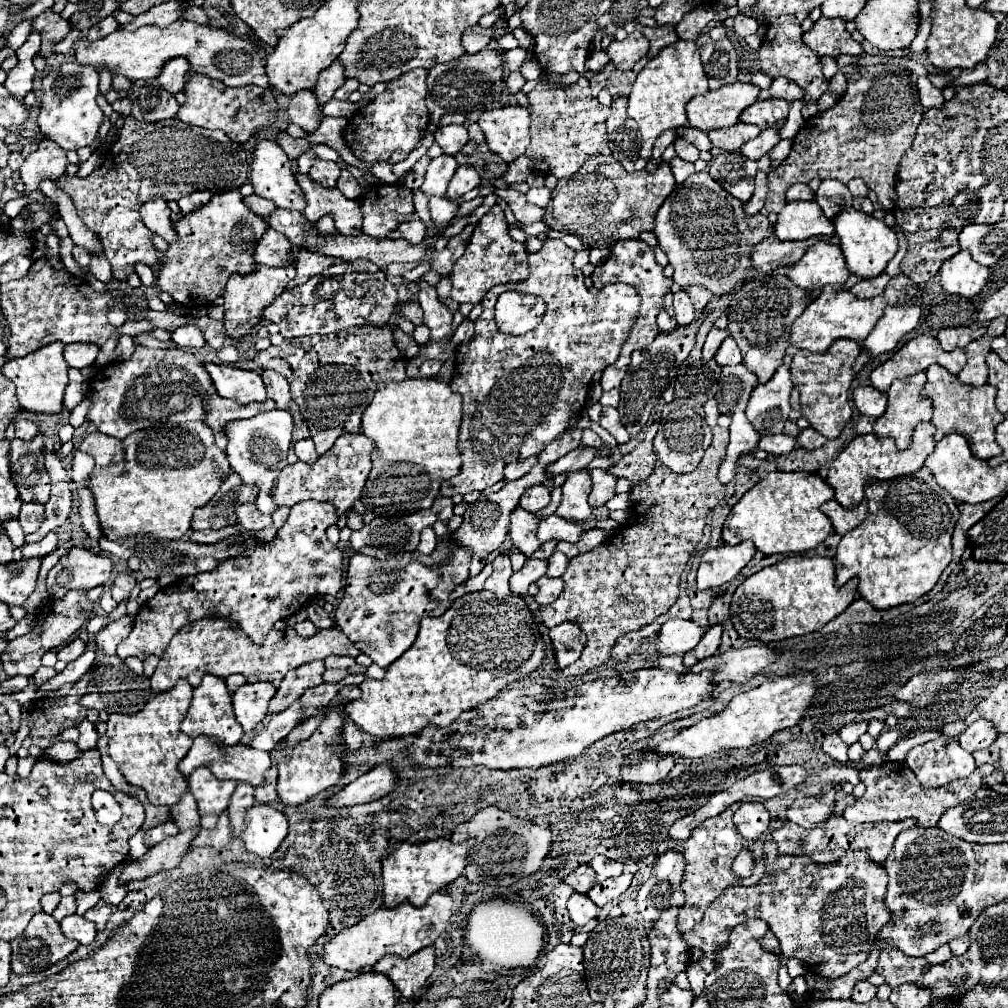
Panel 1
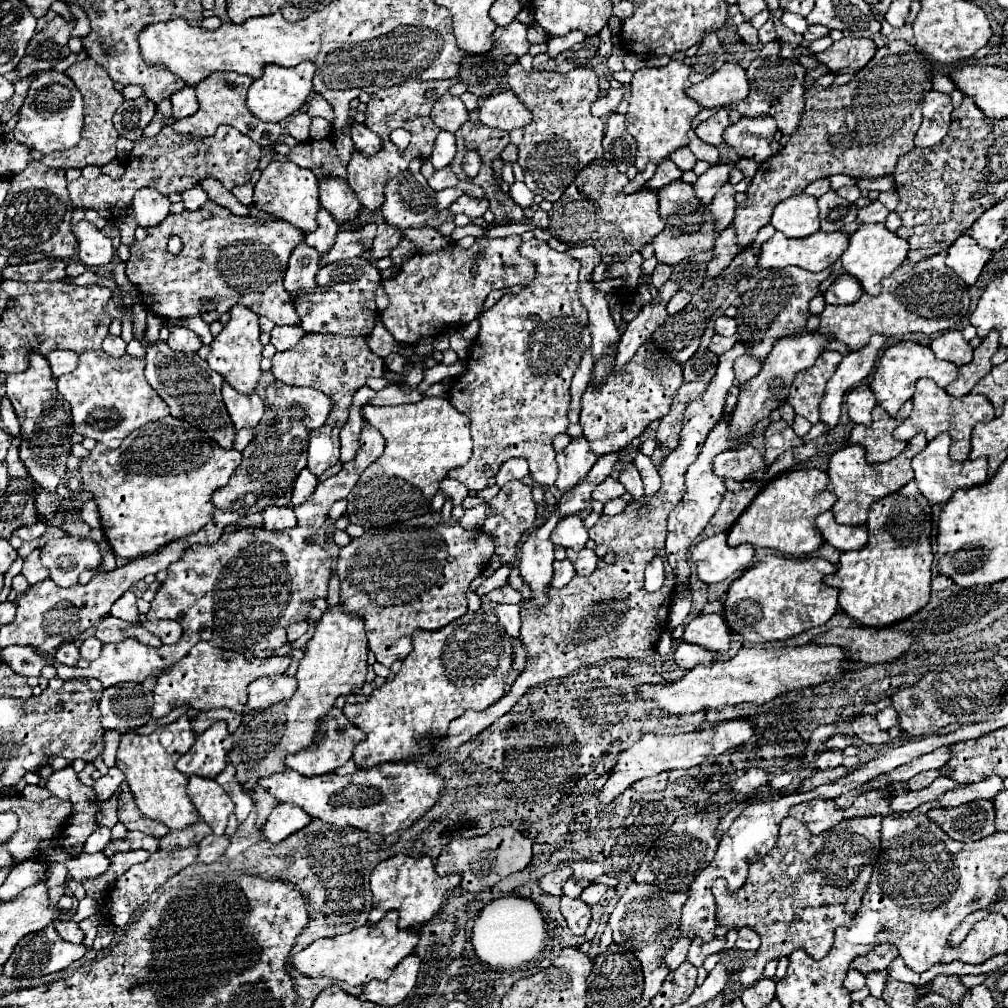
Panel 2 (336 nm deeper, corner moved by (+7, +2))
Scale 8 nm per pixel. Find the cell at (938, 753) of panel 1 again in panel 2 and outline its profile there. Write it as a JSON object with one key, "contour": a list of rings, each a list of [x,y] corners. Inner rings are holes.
{"contour":[[[940,769],[918,773],[918,775],[914,775],[914,777],[908,781],[908,789],[912,789],[912,791],[920,791],[920,789],[928,787],[936,777],[940,777]]]}

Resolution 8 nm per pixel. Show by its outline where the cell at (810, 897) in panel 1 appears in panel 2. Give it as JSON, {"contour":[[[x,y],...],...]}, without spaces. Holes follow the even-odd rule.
{"contour":[[[882,815],[866,819],[844,819],[836,827],[820,835],[812,835],[800,821],[786,817],[780,823],[776,847],[764,859],[750,865],[746,883],[742,887],[730,891],[726,879],[714,881],[712,895],[716,899],[716,925],[726,929],[752,927],[762,939],[760,949],[752,959],[746,961],[744,971],[738,975],[738,981],[744,987],[758,981],[758,975],[764,971],[764,965],[770,959],[788,957],[796,947],[804,947],[804,951],[808,951],[814,959],[822,959],[828,953],[836,927],[846,925],[856,917],[862,895],[868,889],[868,881],[880,853],[880,823]]]}

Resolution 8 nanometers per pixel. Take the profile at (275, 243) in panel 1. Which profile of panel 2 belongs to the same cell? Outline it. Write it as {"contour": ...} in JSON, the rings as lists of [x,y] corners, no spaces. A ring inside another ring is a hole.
{"contour":[[[300,243],[292,249],[286,275],[284,275],[284,289],[288,293],[292,291],[314,291],[316,283],[314,277],[320,269],[320,255],[314,247],[308,247],[306,243]]]}

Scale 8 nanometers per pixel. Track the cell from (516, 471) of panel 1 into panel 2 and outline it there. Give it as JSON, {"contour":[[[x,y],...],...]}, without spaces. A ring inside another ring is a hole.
{"contour":[[[508,459],[500,465],[496,473],[496,485],[504,487],[504,483],[512,479],[524,479],[528,475],[528,463],[524,459]]]}

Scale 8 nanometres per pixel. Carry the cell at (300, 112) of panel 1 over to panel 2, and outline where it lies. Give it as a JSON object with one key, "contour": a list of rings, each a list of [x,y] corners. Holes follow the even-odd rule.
{"contour":[[[296,113],[286,127],[288,135],[292,135],[298,143],[308,141],[308,131],[310,131],[310,115],[308,113]]]}

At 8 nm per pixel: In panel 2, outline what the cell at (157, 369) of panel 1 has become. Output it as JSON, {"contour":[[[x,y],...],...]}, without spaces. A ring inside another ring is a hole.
{"contour":[[[102,349],[86,351],[80,355],[76,371],[62,375],[58,381],[58,393],[70,403],[74,431],[82,437],[92,437],[104,447],[116,449],[126,435],[140,429],[148,421],[158,421],[170,415],[164,399],[152,389],[144,377],[144,359],[122,355],[110,357]]]}

